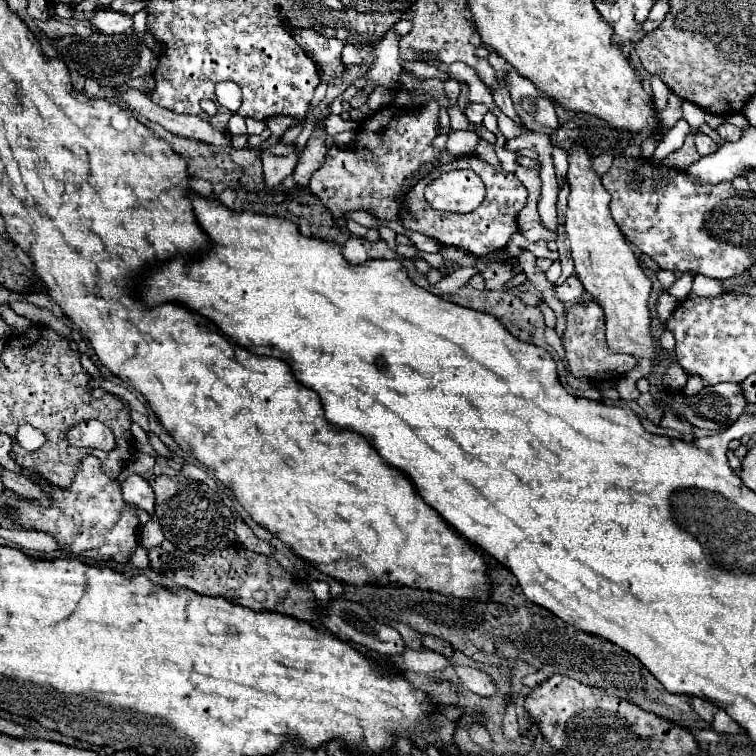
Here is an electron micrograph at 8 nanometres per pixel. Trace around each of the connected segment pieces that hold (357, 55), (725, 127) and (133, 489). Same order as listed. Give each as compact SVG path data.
M344 45L344 49L342 49L342 63L344 65L358 65L358 63L362 63L368 55L372 53L372 49L364 49L362 45Z
M722 123L716 131L722 137L722 141L736 141L738 139L738 133L740 133L740 129L734 127L734 125L730 125L730 123Z
M128 475L120 485L126 503L132 503L148 513L154 513L154 491L150 489L146 479L142 479L140 475Z

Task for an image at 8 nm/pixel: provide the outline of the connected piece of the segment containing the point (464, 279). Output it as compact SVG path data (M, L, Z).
M458 267L452 275L442 277L442 279L436 283L436 287L438 287L442 293L456 293L456 291L462 289L464 285L468 285L470 277L477 273L478 269L476 269L476 267Z

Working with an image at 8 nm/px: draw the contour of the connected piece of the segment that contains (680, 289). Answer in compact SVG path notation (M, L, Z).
M684 273L680 279L676 279L676 283L668 289L668 293L672 293L674 297L678 299L684 299L688 293L690 293L690 287L692 287L692 275L690 273Z

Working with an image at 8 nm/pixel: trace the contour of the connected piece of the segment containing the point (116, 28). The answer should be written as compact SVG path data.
M104 9L104 11L94 13L90 23L96 27L96 31L102 31L102 33L126 33L132 29L134 19L132 19L132 15Z

